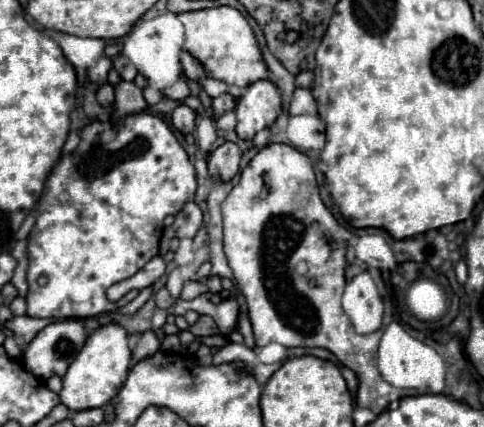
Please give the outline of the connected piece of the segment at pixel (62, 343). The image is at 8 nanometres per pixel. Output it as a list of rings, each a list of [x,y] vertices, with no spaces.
[[[77,319],[53,321],[29,343],[23,355],[25,369],[37,379],[49,379],[51,375],[63,377],[71,361],[79,355],[87,333]]]

